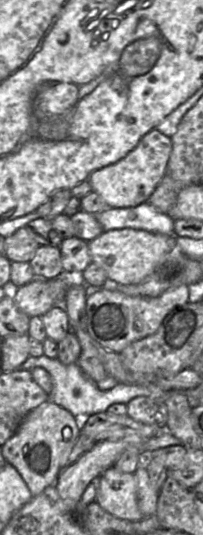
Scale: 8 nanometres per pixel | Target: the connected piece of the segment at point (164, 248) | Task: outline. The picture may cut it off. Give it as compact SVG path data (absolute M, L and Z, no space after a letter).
M132 228L114 229L88 242L93 263L102 267L110 285L138 284L151 276L163 259L176 250L175 235L163 235Z

